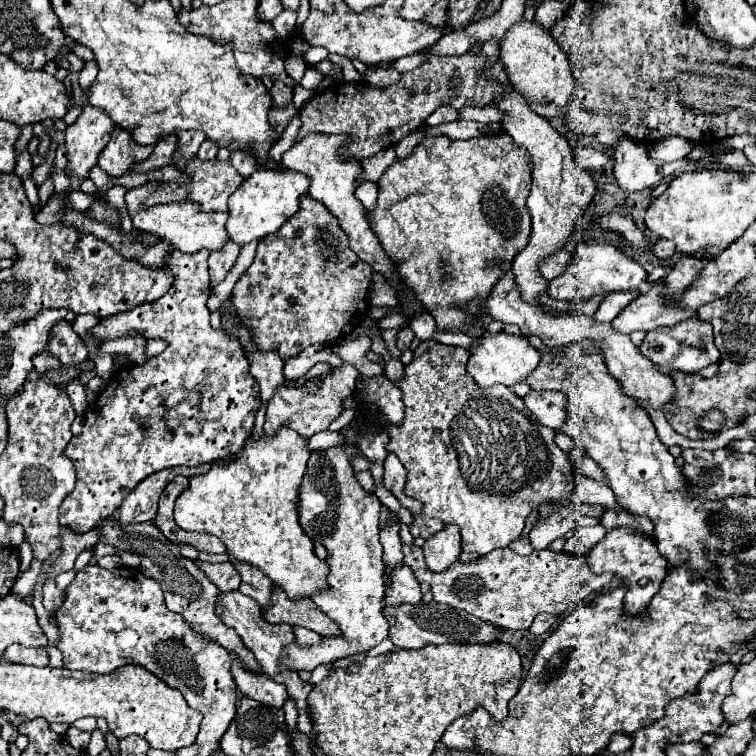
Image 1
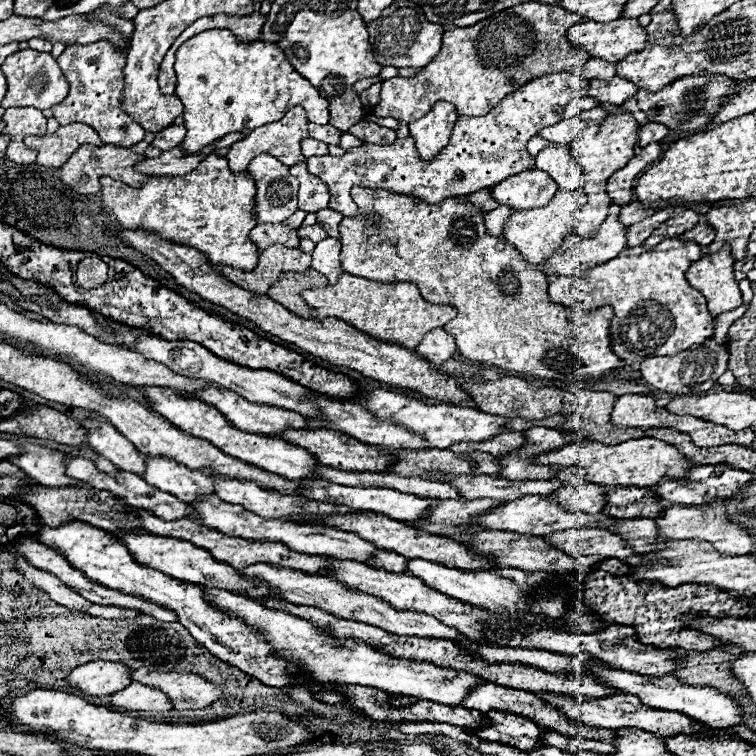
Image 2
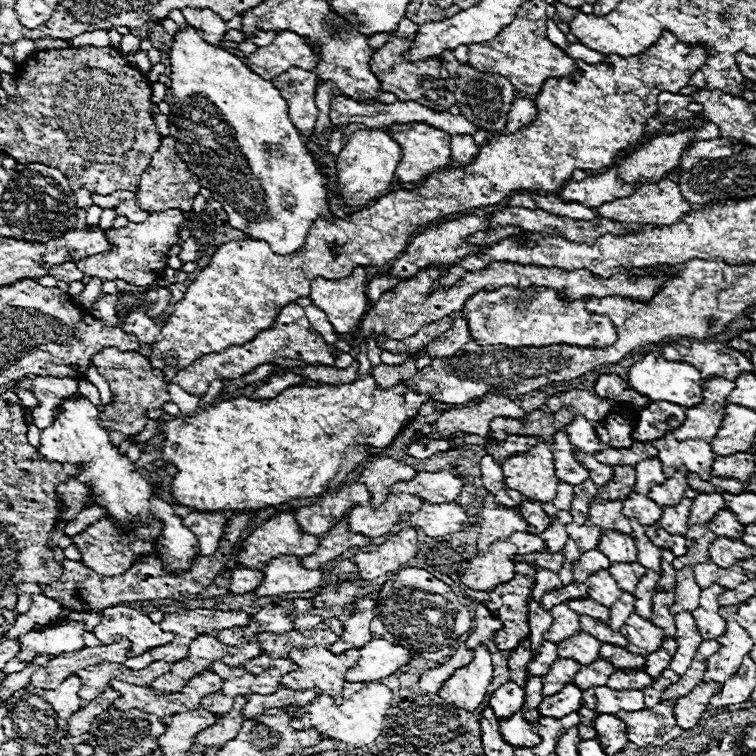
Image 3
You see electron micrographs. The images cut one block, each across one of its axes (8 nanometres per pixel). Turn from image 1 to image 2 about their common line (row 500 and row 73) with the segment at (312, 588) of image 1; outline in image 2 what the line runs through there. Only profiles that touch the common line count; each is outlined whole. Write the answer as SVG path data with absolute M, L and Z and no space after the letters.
M208 30L178 48L174 68L174 94L182 100L184 126L188 128L182 148L188 154L242 128L254 130L280 120L294 106L302 106L310 122L328 124L328 102L292 68L276 44L240 42L230 30Z

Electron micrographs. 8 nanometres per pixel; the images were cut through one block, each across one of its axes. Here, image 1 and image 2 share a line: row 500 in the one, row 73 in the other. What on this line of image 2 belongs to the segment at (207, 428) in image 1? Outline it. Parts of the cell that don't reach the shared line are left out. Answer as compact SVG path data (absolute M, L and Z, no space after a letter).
M98 40L94 44L70 44L66 46L64 54L58 58L58 64L70 84L70 94L64 102L56 104L54 118L60 126L82 122L92 126L104 144L114 144L122 148L132 148L144 138L144 128L136 124L128 114L120 110L120 94L124 82L124 66L126 66L126 52L116 50L108 40Z

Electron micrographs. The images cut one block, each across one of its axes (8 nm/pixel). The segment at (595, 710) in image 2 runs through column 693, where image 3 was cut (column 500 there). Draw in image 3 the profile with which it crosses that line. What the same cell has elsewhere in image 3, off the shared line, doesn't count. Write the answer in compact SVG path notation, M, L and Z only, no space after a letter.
M516 712L512 714L510 718L502 718L500 720L500 732L502 732L502 738L508 742L508 744L514 744L516 748L520 746L538 746L540 744L540 736L538 736L538 728L530 722L524 720L522 712Z

